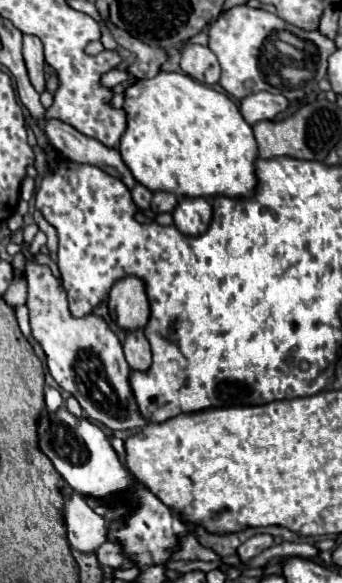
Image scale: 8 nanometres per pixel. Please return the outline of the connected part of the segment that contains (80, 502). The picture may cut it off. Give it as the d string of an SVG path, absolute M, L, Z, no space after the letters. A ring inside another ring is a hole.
M74 495L64 509L68 527L68 543L80 553L96 553L96 549L108 539L106 521L96 515L80 495Z

